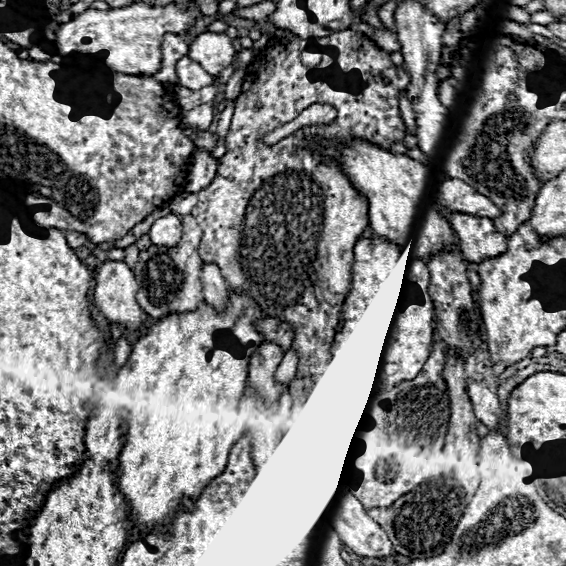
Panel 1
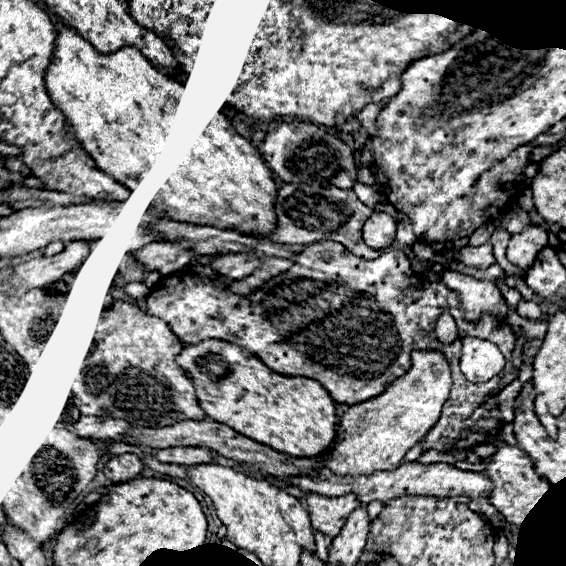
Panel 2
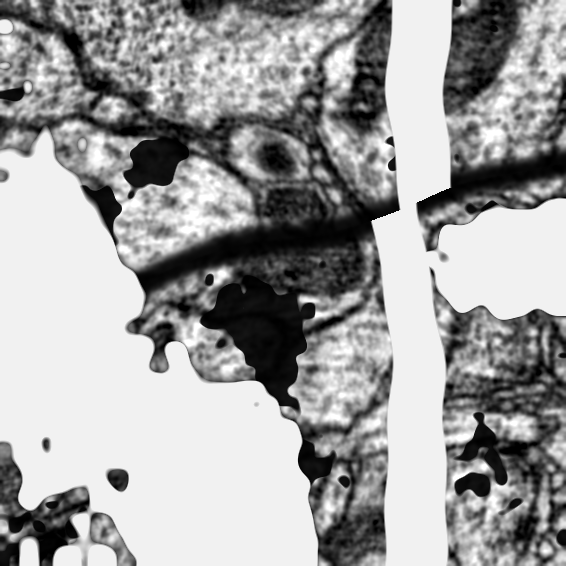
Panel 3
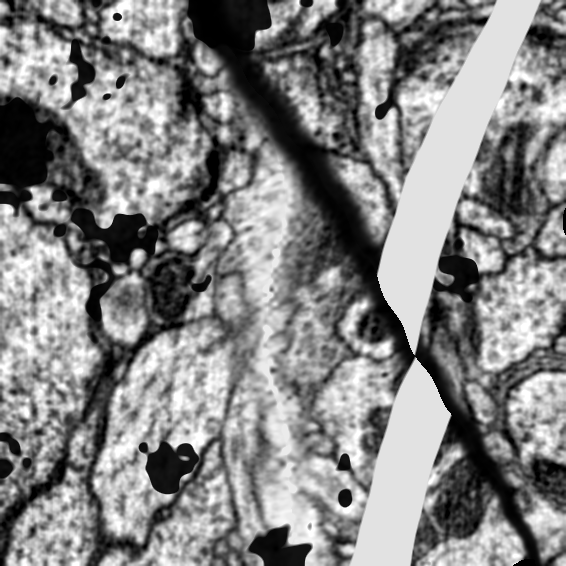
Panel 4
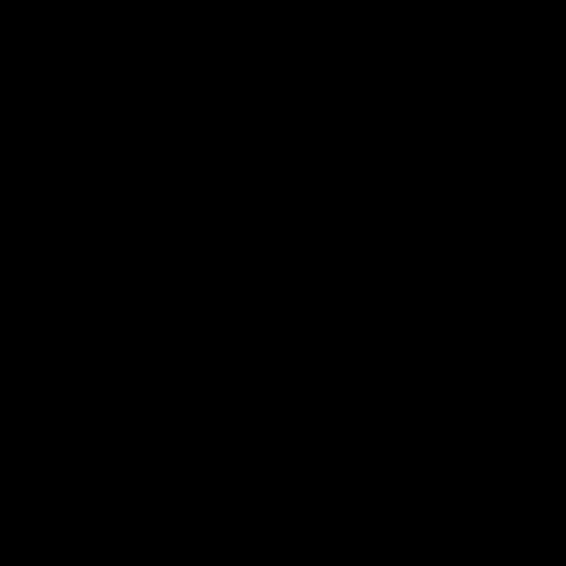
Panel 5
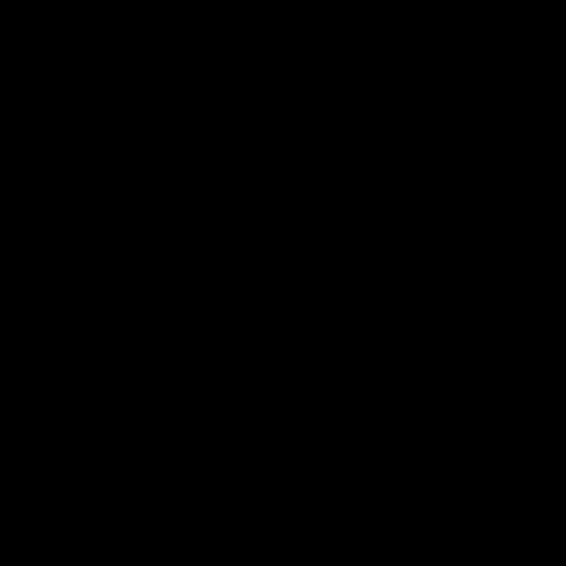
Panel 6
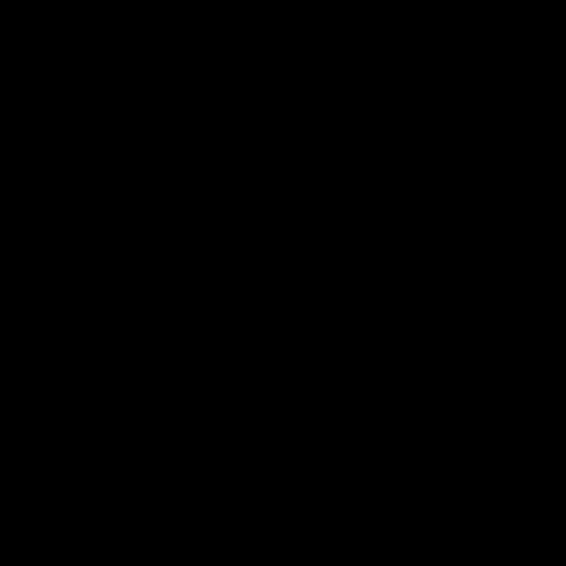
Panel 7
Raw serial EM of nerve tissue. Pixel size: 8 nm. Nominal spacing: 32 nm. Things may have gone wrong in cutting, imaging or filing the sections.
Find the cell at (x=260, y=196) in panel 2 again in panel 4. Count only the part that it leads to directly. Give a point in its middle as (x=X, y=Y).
(x=167, y=407)

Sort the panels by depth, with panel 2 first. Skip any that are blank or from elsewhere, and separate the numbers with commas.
2, 3, 4, 1

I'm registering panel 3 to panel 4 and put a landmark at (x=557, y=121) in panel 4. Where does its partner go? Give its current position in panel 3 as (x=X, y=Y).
(x=456, y=553)

